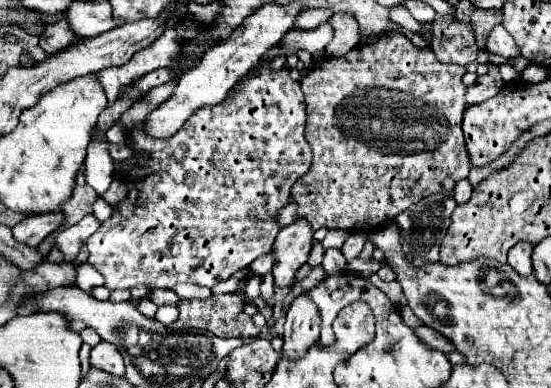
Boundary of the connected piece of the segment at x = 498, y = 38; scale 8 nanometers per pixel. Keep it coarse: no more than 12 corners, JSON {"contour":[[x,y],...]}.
{"contour":[[501,24],[491,30],[487,50],[503,58],[519,56]]}

